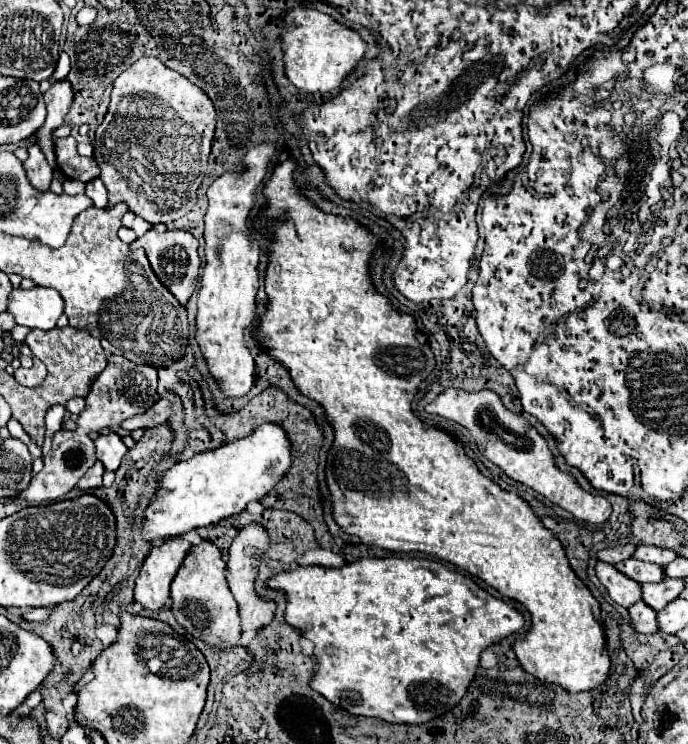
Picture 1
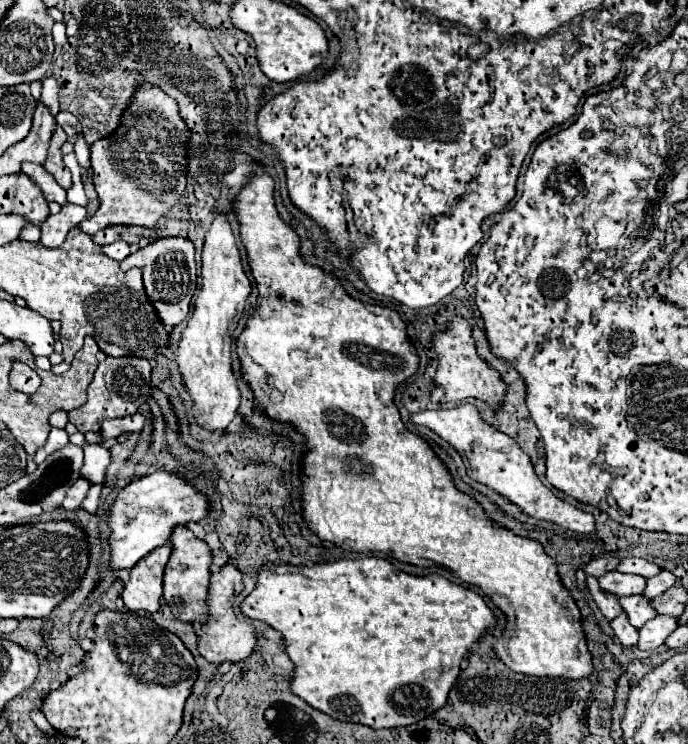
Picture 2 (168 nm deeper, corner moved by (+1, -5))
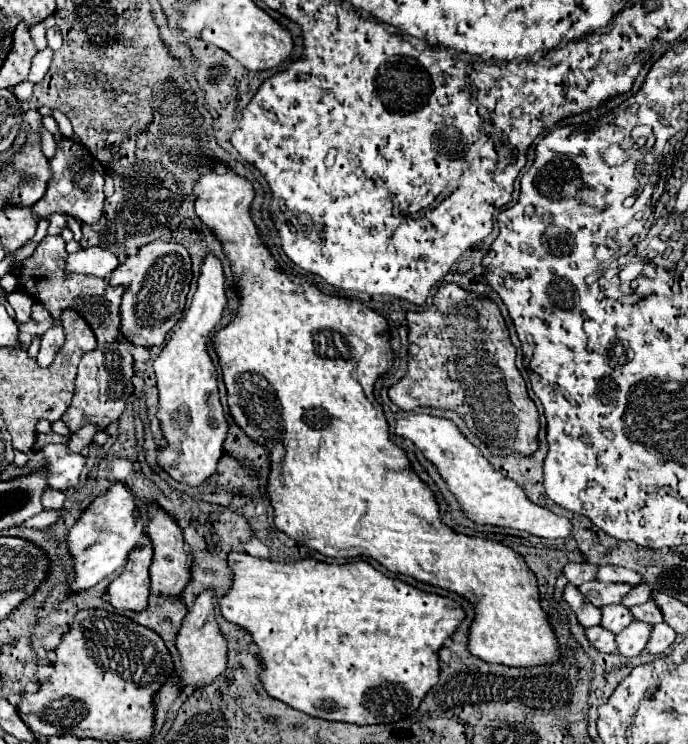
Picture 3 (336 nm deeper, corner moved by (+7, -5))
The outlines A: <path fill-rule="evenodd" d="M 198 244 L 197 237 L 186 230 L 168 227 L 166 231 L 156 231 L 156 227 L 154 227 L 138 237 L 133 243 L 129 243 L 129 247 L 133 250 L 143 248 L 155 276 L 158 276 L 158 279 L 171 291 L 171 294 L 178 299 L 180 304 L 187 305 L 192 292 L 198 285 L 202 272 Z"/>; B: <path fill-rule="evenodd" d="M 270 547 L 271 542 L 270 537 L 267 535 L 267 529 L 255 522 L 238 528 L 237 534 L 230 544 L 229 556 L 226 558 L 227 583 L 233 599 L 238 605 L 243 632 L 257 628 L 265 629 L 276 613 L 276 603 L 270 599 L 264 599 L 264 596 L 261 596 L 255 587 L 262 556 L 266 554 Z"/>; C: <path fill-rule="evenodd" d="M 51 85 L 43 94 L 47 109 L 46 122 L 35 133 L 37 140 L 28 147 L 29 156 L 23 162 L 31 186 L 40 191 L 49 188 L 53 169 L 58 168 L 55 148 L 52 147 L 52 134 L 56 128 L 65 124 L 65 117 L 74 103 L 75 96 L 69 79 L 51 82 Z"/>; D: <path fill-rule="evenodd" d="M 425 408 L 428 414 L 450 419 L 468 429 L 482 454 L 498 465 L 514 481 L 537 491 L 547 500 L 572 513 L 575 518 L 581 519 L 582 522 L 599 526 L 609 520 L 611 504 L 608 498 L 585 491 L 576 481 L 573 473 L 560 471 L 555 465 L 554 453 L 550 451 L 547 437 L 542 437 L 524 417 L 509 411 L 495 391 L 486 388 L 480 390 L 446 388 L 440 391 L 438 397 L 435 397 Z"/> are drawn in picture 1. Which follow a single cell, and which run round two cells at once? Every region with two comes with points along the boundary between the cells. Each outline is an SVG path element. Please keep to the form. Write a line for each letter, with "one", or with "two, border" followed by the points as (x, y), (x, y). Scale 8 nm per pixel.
A: one
B: one
C: two, border (35, 141), (43, 152), (45, 159), (53, 168)
D: one

